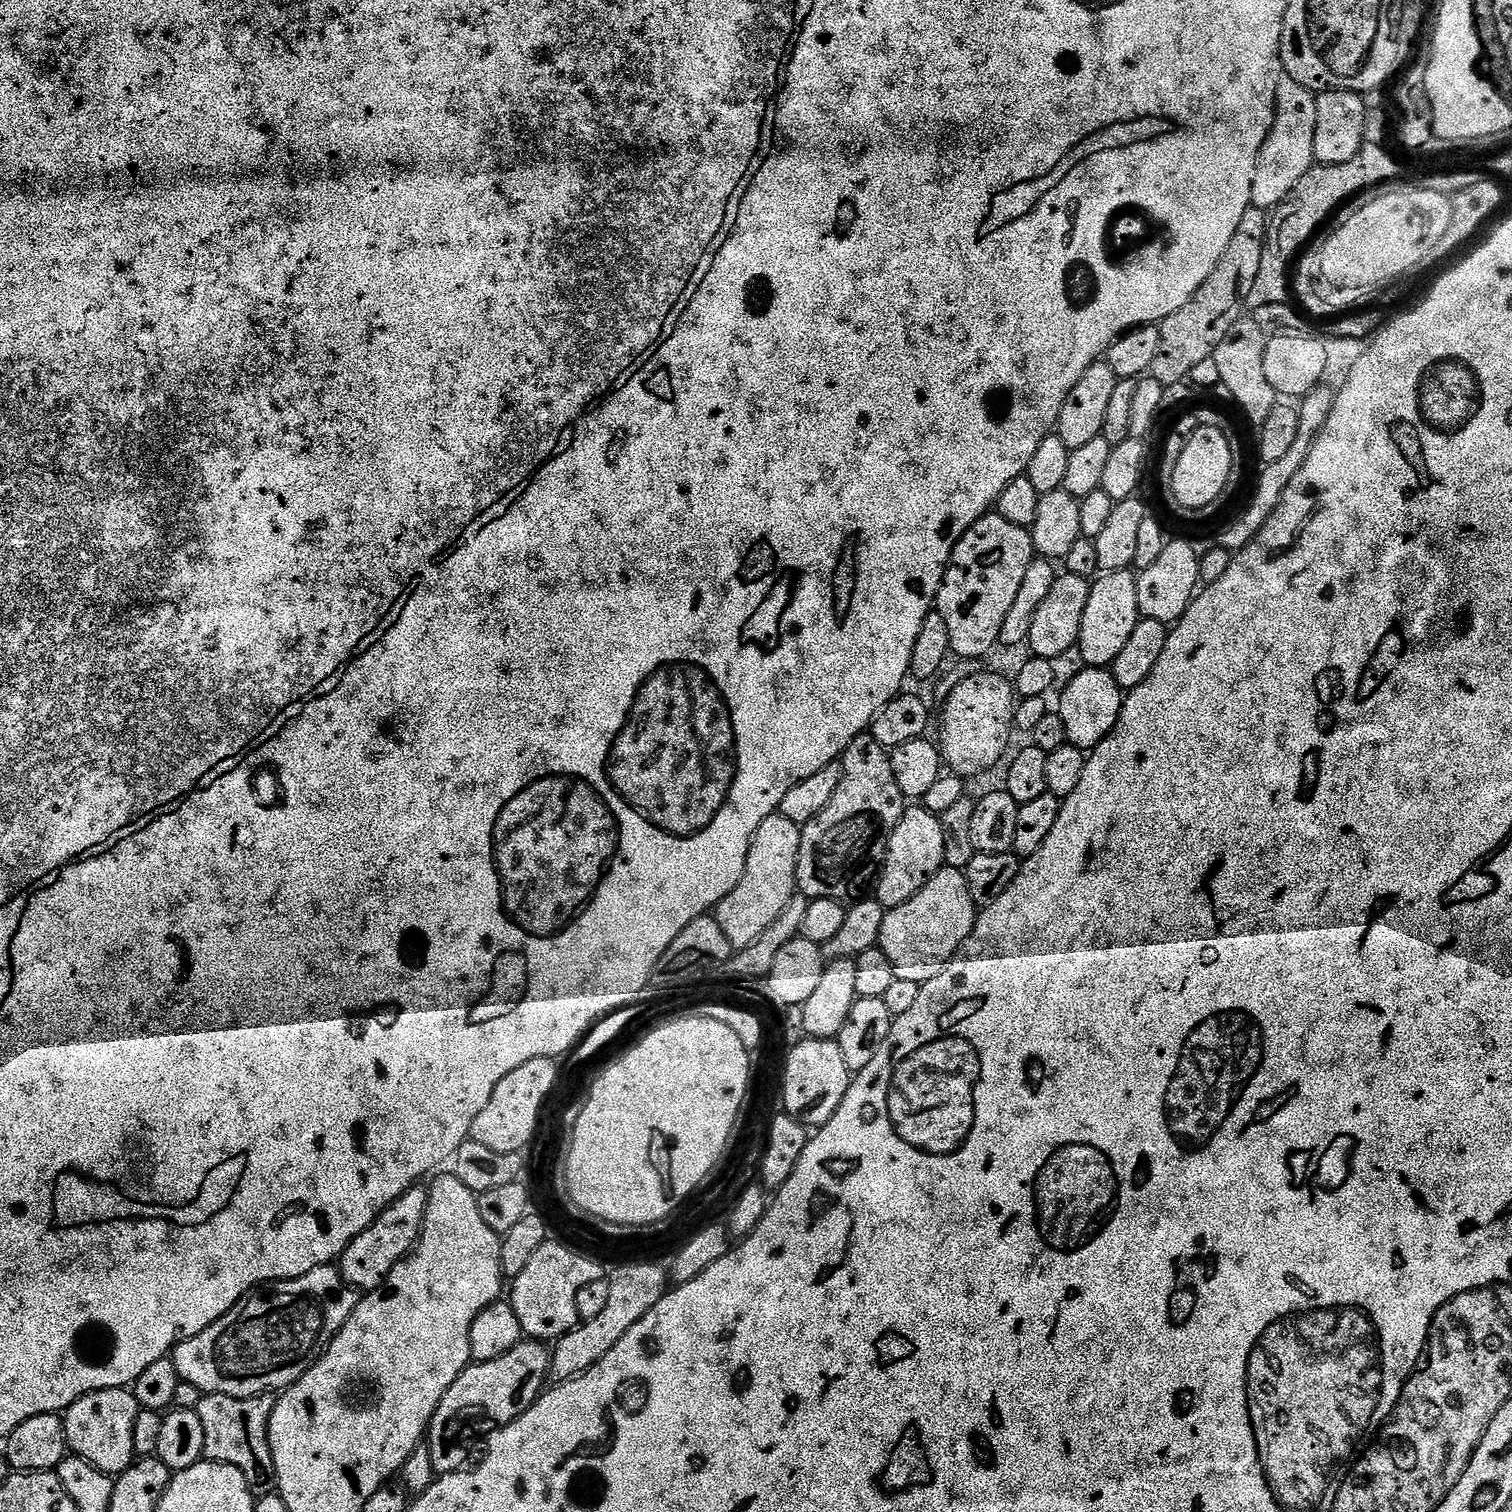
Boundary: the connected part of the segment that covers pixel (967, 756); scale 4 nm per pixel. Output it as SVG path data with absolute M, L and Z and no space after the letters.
M973 671L965 680L958 682L942 704L946 735L945 747L939 749L940 754L943 763L947 767L949 764L955 775L965 778L990 771L1003 758L1016 723L1018 696L1013 681L994 671L983 671Z

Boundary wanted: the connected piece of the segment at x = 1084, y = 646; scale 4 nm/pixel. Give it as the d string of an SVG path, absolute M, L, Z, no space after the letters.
M1131 571L1106 572L1091 581L1090 602L1086 602L1086 614L1082 614L1079 648L1087 667L1108 668L1122 651L1134 626L1142 619L1138 610L1136 576Z

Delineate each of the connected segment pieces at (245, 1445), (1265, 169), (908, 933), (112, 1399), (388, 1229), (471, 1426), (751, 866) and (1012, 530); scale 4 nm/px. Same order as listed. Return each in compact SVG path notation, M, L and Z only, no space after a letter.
M210 1392L194 1409L198 1418L202 1418L202 1426L206 1430L205 1457L217 1464L238 1466L238 1470L242 1470L248 1483L256 1490L271 1489L276 1479L274 1454L270 1450L268 1437L270 1418L276 1402L277 1397L272 1394L234 1398L230 1394Z
M1286 74L1281 75L1276 91L1276 117L1274 126L1260 151L1260 157L1254 170L1252 187L1252 207L1274 210L1298 186L1303 176L1314 167L1314 126L1318 118L1316 109L1317 93L1294 82Z
M945 866L938 875L930 878L921 892L910 898L910 902L902 902L902 906L885 911L878 947L904 974L915 973L915 968L924 968L927 964L940 966L951 960L967 942L977 915L978 909L970 898L963 871Z
M103 1388L79 1396L62 1416L69 1449L98 1466L107 1476L119 1476L137 1459L136 1419L140 1410L135 1391L128 1388Z
M417 1186L402 1194L384 1213L372 1223L358 1238L346 1246L338 1258L338 1267L344 1281L351 1288L367 1294L381 1288L385 1280L400 1260L404 1260L420 1243L420 1233L424 1230L424 1215L428 1209L428 1188Z
M521 1342L514 1346L514 1350L502 1354L502 1358L469 1363L462 1374L458 1374L450 1390L446 1390L438 1410L432 1415L432 1423L428 1425L426 1446L436 1473L465 1471L476 1448L476 1439L483 1432L491 1433L492 1424L513 1424L540 1399L549 1383L551 1371L552 1353L544 1342Z
M773 814L754 830L750 850L746 854L746 866L738 886L726 894L714 909L718 926L730 938L733 950L749 948L786 910L786 906L797 896L796 871L800 853L801 825L790 822L790 818Z
M989 514L983 516L978 522L974 522L974 526L970 526L970 530L966 530L966 534L956 544L955 550L952 552L952 563L948 565L942 586L936 595L936 602L934 605L935 611L942 614L942 618L946 621L946 631L950 634L950 646L952 652L955 653L961 661L973 662L981 656L987 657L989 653L995 649L996 645L1000 643L1000 635L1002 634L1002 622L1006 622L1006 613L1010 610L1010 606L1014 606L1014 597L1018 594L1018 589L1022 586L1022 577L1026 575L1026 569L1029 568L1030 562L1034 558L1034 549L1032 546L1031 531L1022 526L1014 526L1014 522L1006 522L1006 518L1002 518L998 514Z

